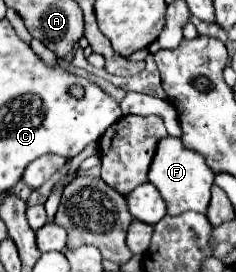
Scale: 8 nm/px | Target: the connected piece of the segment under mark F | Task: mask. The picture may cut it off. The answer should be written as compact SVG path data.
M175 137L161 139L161 143L157 147L157 155L149 169L149 181L163 195L169 215L181 215L185 211L205 213L209 199L211 199L213 179L215 179L215 173L209 169L203 155L185 151L185 147L181 147L181 139L175 139Z

